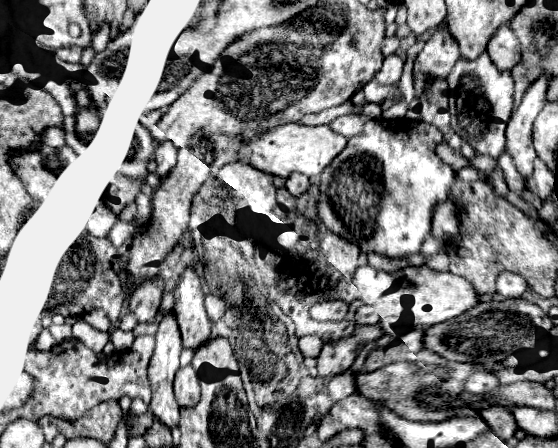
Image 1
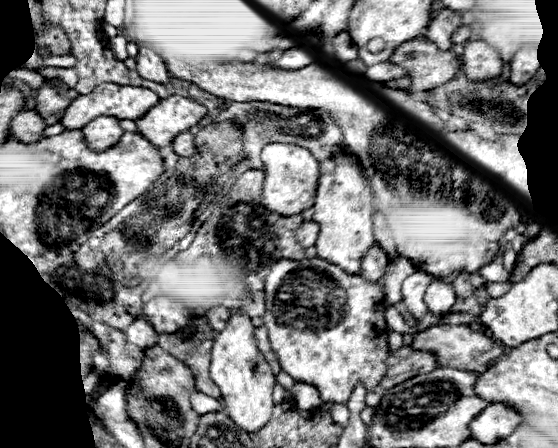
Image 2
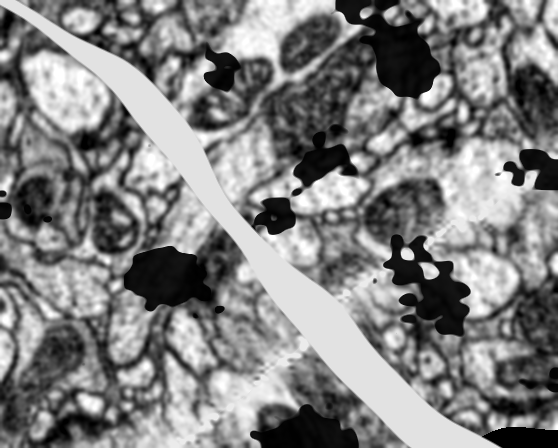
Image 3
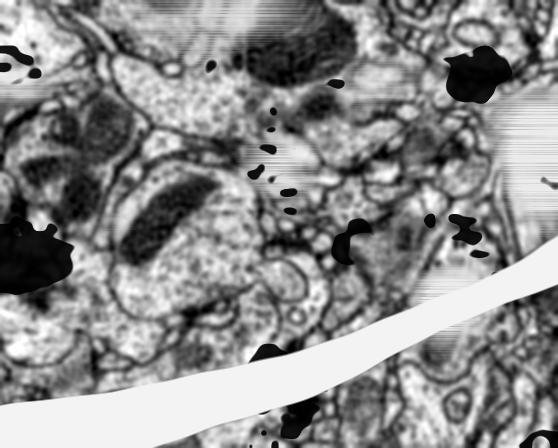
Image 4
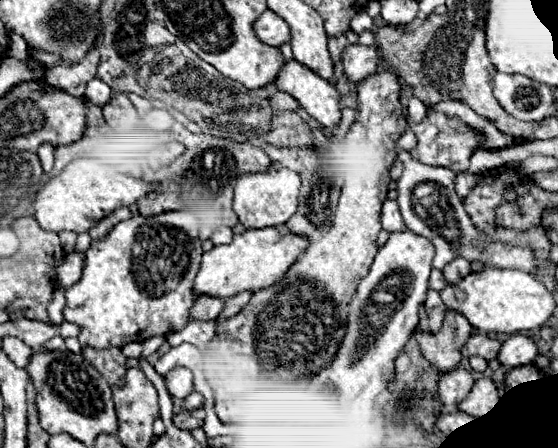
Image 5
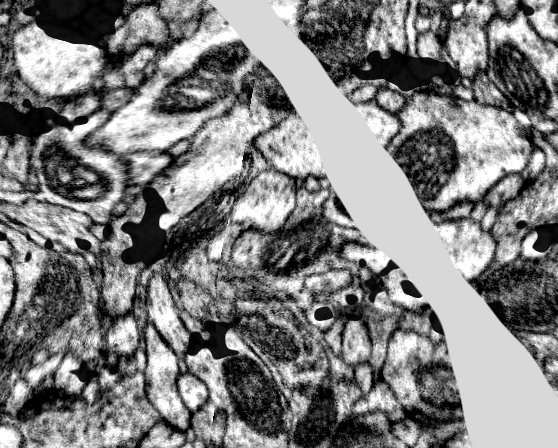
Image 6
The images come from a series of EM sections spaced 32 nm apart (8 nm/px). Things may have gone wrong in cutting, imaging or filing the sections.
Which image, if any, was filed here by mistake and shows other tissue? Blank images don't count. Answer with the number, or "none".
4

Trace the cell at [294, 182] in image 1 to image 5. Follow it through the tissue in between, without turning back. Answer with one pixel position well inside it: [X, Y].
[222, 235]

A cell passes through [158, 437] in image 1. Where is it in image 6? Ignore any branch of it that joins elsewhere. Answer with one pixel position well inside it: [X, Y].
[162, 442]

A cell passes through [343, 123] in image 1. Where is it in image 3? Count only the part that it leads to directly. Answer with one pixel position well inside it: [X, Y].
[358, 161]

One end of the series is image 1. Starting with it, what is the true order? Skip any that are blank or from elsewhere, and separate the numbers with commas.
1, 2, 5, 6, 3

